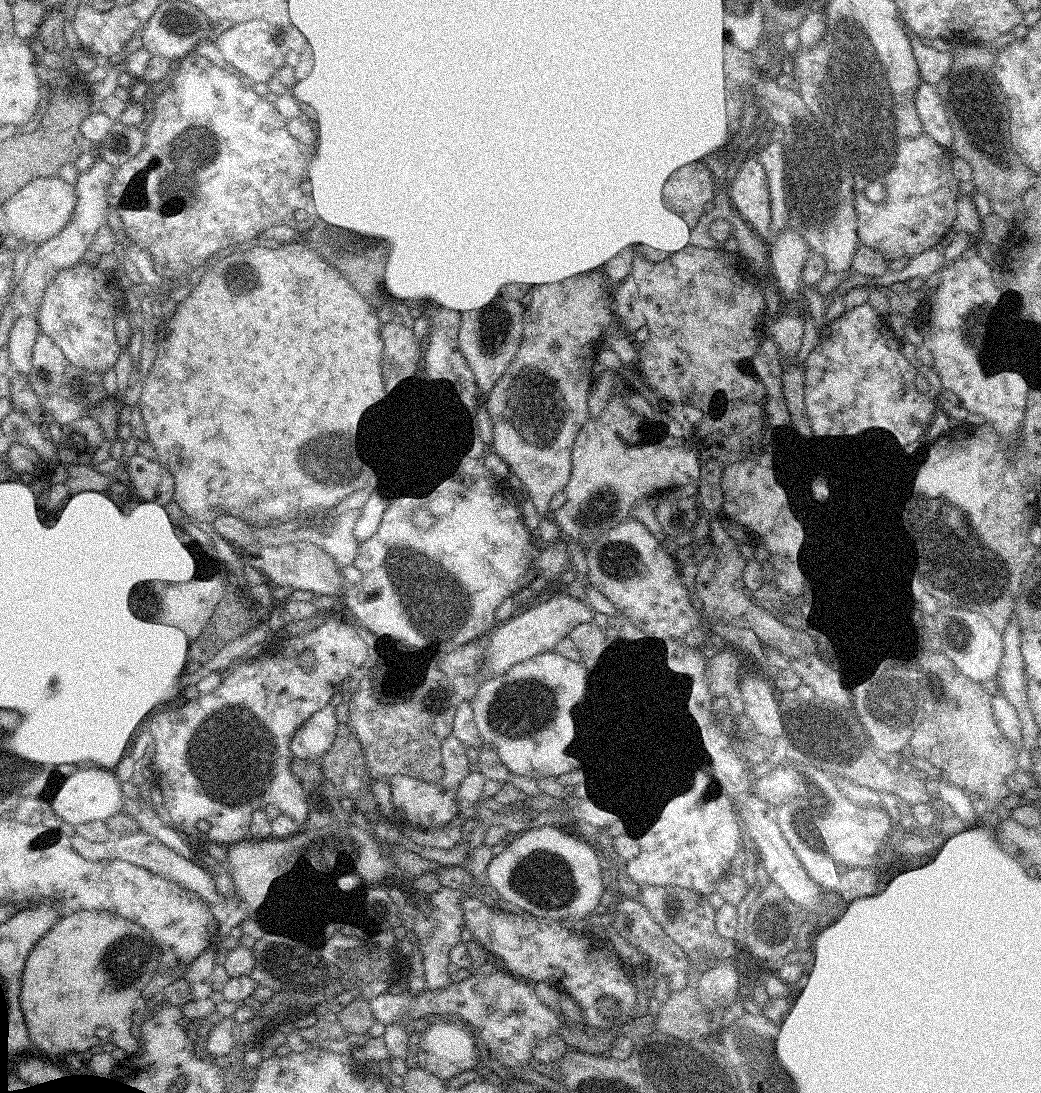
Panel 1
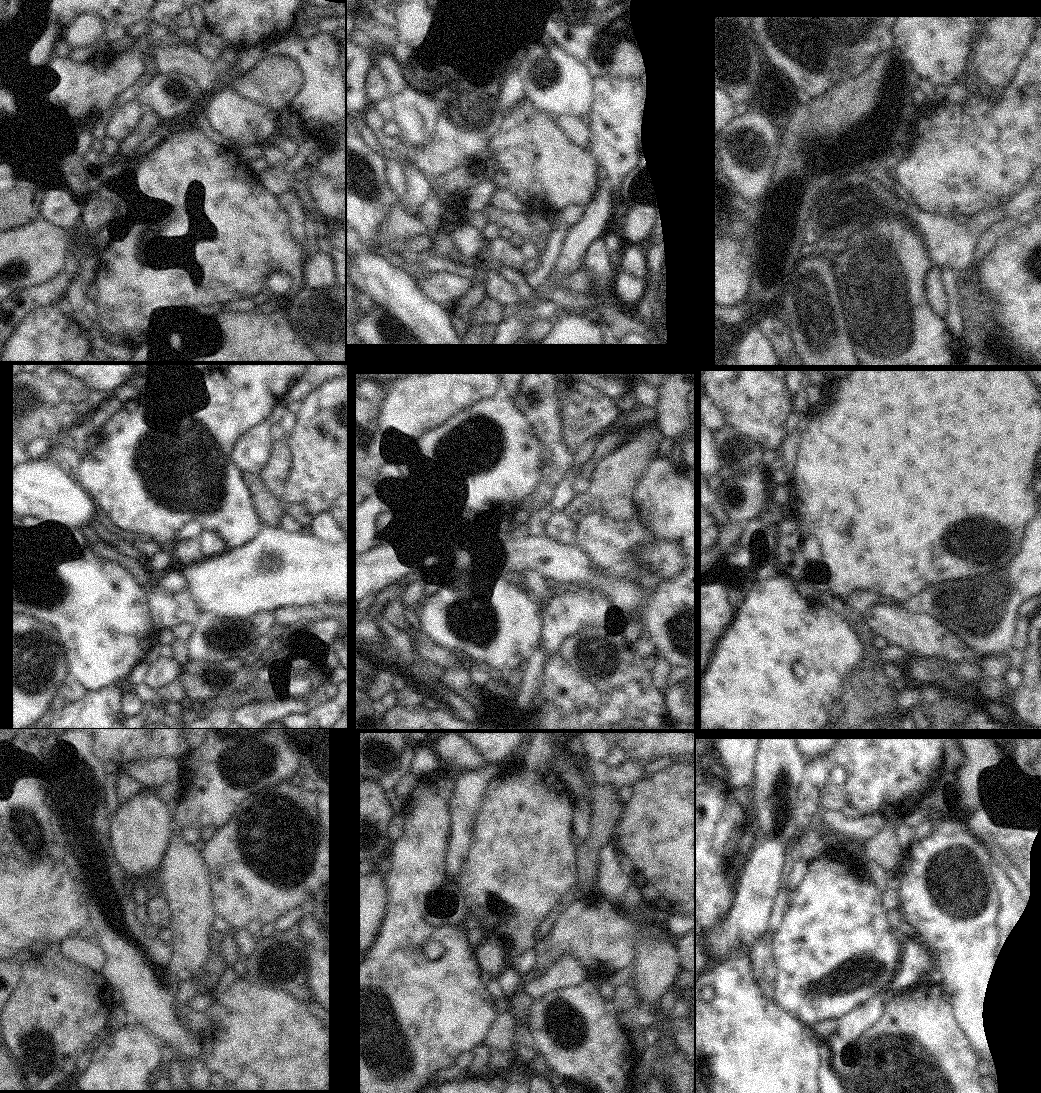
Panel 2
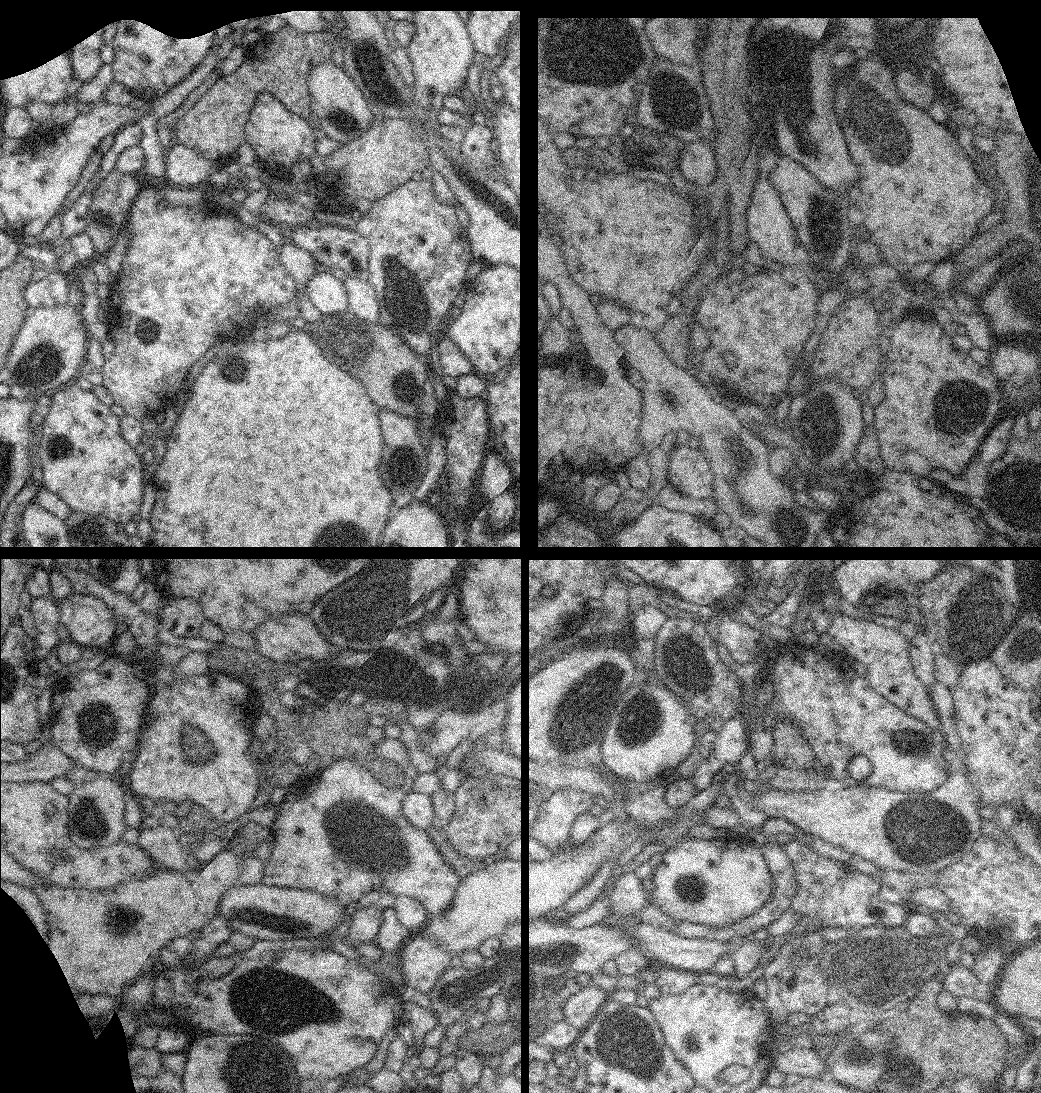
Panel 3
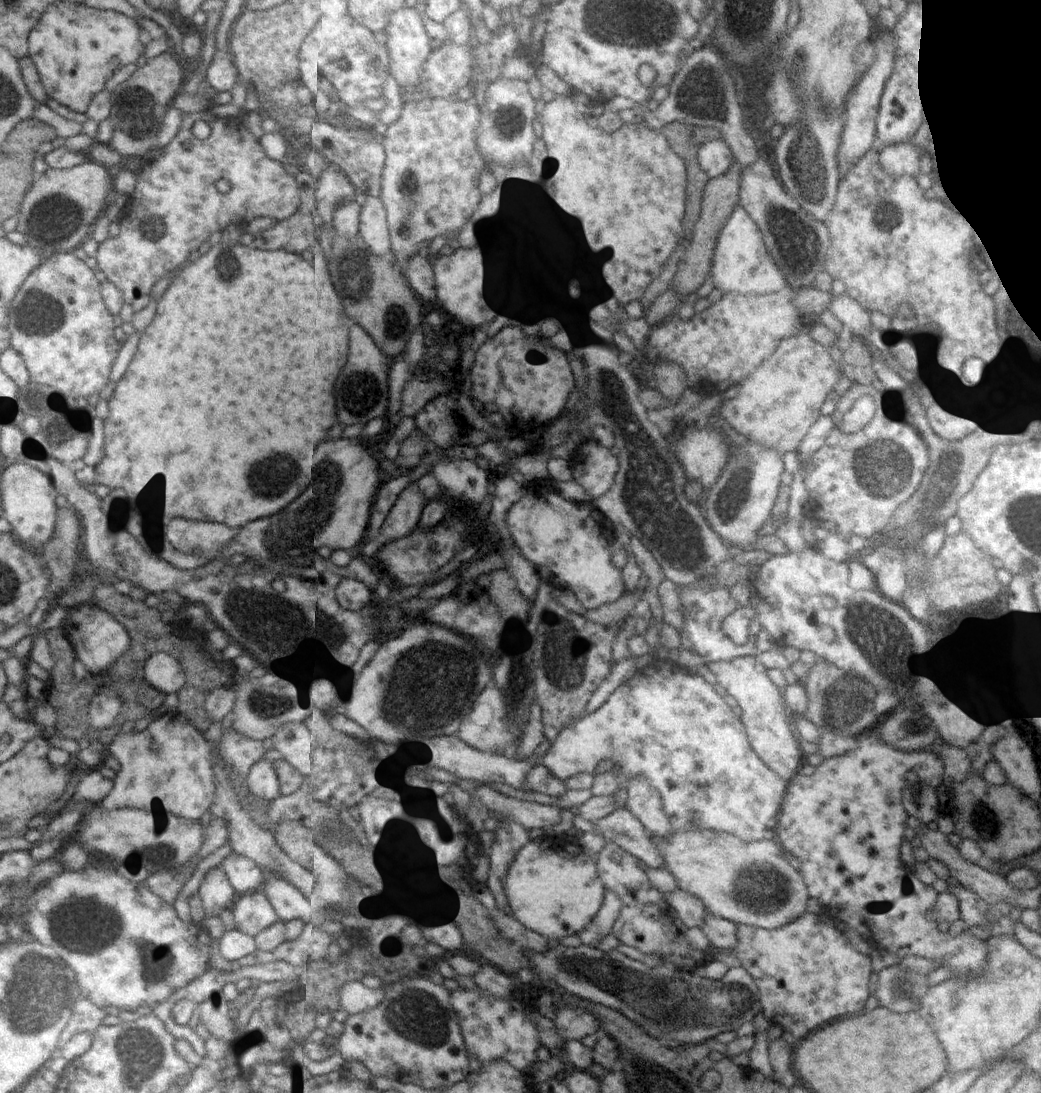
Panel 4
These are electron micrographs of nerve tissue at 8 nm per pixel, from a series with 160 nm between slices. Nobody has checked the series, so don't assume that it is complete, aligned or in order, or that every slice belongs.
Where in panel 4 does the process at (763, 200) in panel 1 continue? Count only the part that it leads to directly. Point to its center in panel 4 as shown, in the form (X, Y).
(741, 265)

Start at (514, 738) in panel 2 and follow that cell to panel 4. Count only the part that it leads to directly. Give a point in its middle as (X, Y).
(472, 283)

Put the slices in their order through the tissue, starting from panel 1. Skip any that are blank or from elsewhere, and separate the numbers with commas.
1, 2, 3, 4

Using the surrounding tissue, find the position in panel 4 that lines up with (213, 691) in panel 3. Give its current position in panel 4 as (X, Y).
(129, 583)

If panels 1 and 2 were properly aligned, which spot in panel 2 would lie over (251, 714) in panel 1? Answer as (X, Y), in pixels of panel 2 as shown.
(200, 419)

